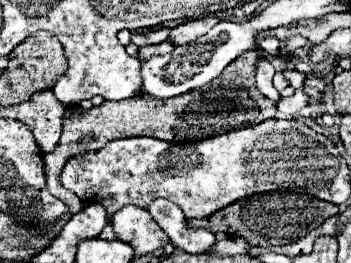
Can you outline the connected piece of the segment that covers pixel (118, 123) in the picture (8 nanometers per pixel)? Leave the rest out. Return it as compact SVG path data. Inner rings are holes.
M260 49L246 51L238 59L234 59L224 71L222 77L210 81L202 91L190 91L186 95L174 97L170 101L158 101L154 97L136 95L126 101L104 101L100 107L92 107L82 111L82 107L68 107L64 111L64 129L58 147L44 155L46 163L46 181L48 191L66 203L66 189L60 183L62 165L66 159L96 151L108 141L124 139L124 137L154 137L164 141L198 141L218 133L226 133L230 129L240 129L248 125L258 125L276 115L276 103L262 97L256 89L256 65L260 59Z

